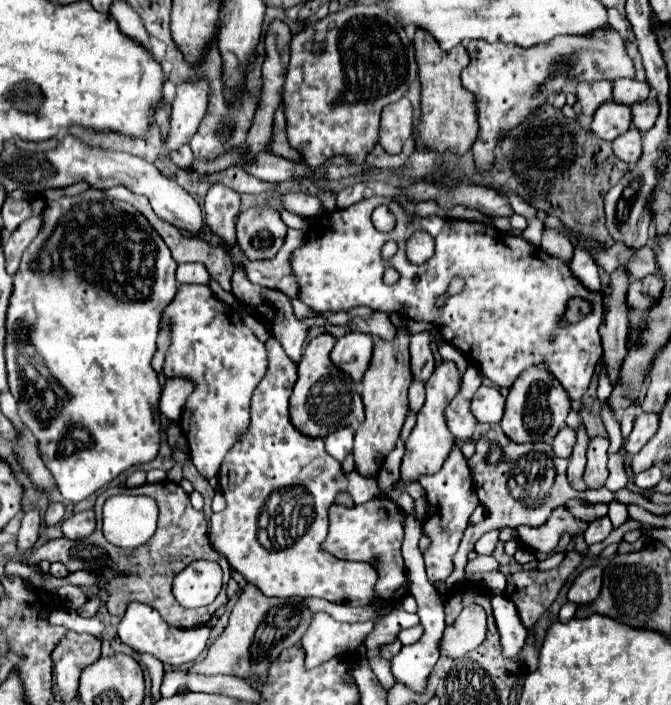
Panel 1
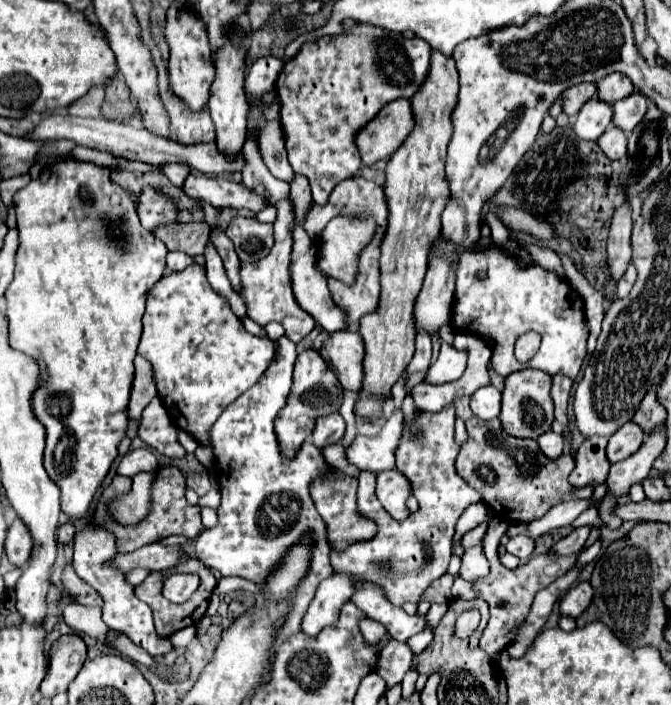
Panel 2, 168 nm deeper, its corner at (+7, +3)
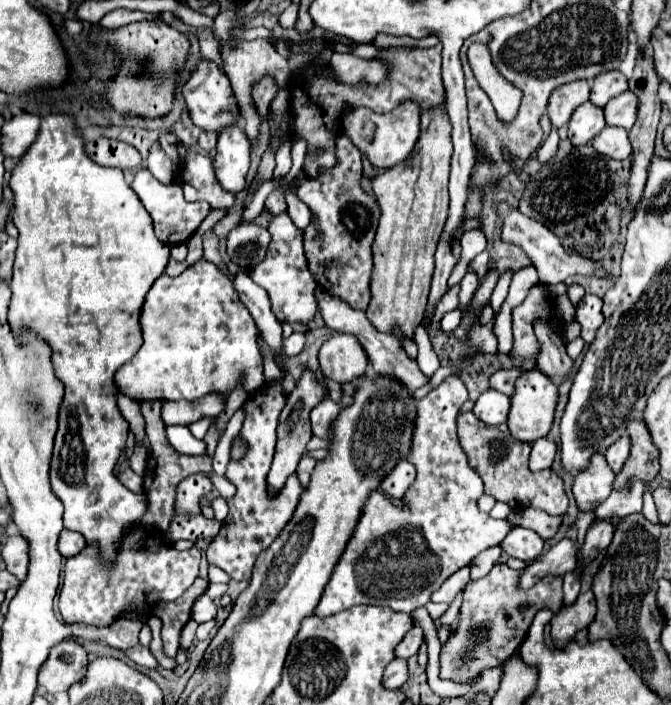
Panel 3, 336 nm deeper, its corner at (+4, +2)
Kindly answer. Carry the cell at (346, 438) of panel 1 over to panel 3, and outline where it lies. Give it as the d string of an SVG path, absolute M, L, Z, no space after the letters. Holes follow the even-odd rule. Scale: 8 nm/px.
M324 398L324 400L312 410L312 416L310 416L314 436L318 436L318 438L322 438L322 440L328 440L332 420L338 416L338 412L340 412L340 406L338 406L332 398Z

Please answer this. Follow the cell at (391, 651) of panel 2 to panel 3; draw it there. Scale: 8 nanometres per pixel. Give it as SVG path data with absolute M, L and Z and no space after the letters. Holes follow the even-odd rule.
M416 624L406 636L404 636L404 640L398 644L398 658L410 658L412 654L416 654L418 652L418 648L420 648L420 642L424 640L424 632L422 632L422 628Z

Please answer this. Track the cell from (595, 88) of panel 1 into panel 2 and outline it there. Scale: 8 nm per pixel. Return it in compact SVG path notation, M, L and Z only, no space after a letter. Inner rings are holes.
M579 83L573 85L569 89L565 89L561 93L563 99L563 111L567 115L577 115L581 111L581 107L597 93L597 85L595 83Z

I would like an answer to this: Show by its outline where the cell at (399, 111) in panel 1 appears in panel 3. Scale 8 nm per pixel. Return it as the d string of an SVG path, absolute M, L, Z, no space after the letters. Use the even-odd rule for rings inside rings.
M402 102L392 114L376 114L368 108L356 108L344 118L342 126L344 134L354 142L360 152L368 154L368 160L374 166L390 168L410 156L420 136L420 106L416 106L416 102Z

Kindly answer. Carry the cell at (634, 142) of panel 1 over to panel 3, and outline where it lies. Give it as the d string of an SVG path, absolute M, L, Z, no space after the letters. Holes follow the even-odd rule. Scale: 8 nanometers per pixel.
M606 126L592 140L592 146L594 146L594 150L598 154L604 154L604 156L614 158L614 160L624 160L624 158L628 158L632 154L628 132L620 130L620 128L612 128L612 126Z

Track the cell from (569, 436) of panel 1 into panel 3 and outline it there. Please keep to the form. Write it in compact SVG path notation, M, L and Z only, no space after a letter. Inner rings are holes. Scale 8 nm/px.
M540 438L532 444L532 452L530 452L530 464L528 468L532 472L536 470L544 470L550 468L556 456L556 444L550 438Z

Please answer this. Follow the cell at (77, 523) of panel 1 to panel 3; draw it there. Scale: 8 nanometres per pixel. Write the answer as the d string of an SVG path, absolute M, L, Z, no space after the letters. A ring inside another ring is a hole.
M62 530L60 540L58 540L58 550L62 554L62 558L72 558L76 554L80 554L80 550L86 546L84 536L72 530Z

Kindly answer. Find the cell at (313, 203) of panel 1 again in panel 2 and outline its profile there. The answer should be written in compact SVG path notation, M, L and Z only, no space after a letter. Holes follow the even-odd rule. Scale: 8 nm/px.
M189 175L183 191L189 197L207 201L215 207L247 207L253 213L259 213L265 207L273 205L271 201L265 201L265 197L257 197L257 193L249 193L249 189L245 189L243 185L219 177Z

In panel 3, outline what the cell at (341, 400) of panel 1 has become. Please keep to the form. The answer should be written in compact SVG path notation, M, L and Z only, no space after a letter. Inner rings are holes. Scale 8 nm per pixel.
M310 370L300 378L300 382L296 384L296 388L290 392L286 406L280 414L280 424L278 424L278 444L276 444L276 454L272 460L272 468L268 472L268 496L274 498L284 482L288 480L290 474L294 474L302 454L306 452L306 444L312 438L312 430L310 430L310 412L312 408L326 396L326 388L322 386L322 382L316 380L316 374L312 374Z

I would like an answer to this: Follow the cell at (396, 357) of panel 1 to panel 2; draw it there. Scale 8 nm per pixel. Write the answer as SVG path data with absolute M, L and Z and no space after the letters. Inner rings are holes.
M433 51L427 79L411 97L415 127L387 163L387 181L383 189L389 203L389 227L381 241L379 311L365 315L359 329L365 341L365 379L355 403L355 415L365 423L377 423L385 417L383 403L391 395L393 385L401 379L415 353L413 305L427 273L429 247L441 231L441 209L445 209L445 201L449 197L449 181L445 181L445 157L453 131L451 111L457 103L457 93L459 83L455 61Z

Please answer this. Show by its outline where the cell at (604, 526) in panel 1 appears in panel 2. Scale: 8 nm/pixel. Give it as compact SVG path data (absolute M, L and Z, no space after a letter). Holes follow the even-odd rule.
M583 525L583 527L573 529L567 537L559 539L559 541L553 545L551 551L555 551L555 553L563 553L563 555L581 551L581 547L585 545L585 541L587 541L587 537L589 537L589 533L591 533L591 527L593 527L593 525Z

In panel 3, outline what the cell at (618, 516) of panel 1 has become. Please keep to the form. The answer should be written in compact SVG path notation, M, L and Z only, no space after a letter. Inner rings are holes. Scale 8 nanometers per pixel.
M568 572L564 576L564 606L570 606L572 600L578 598L580 594L580 578L576 578L576 572Z

